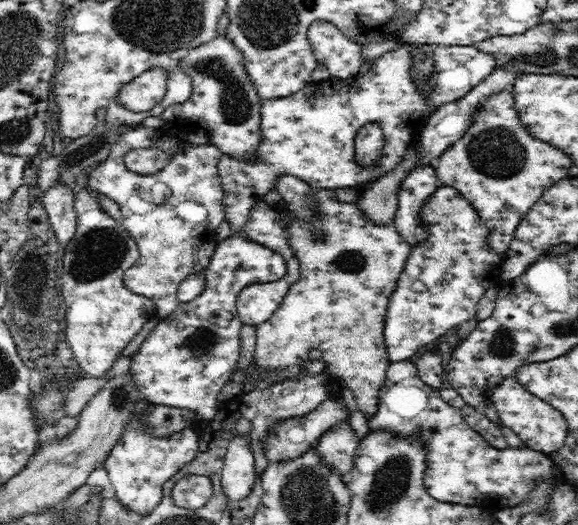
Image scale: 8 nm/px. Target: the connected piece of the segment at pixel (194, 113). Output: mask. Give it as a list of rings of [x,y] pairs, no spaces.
[[[225,36],[216,37],[210,42],[202,43],[186,53],[180,66],[191,77],[192,93],[184,103],[176,103],[166,107],[160,117],[166,122],[164,135],[169,137],[181,136],[182,132],[194,131],[196,134],[208,137],[209,143],[214,144],[222,153],[238,157],[242,160],[253,160],[258,155],[259,143],[262,141],[261,99],[254,87],[253,81],[243,66],[242,52]]]

